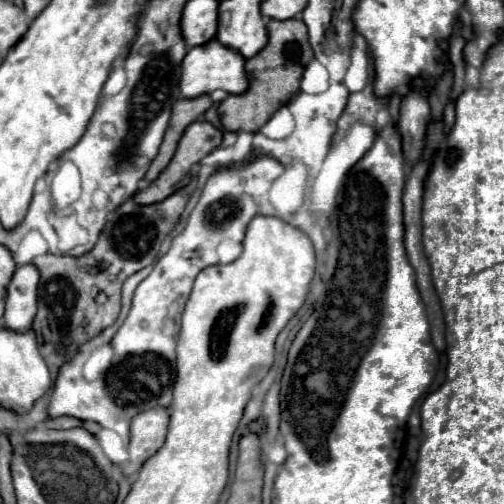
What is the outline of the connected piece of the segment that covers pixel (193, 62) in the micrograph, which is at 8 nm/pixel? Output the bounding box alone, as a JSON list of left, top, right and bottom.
[180,39,248,99]

